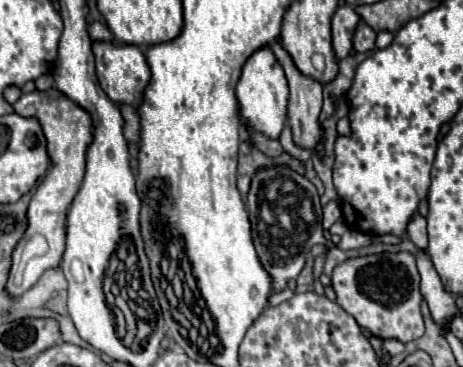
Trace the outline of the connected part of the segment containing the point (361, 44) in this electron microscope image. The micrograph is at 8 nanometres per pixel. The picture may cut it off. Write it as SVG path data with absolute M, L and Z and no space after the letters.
M360 21L356 35L354 35L354 51L368 53L374 49L374 41L376 41L376 31L372 31L372 27L368 27L364 21Z

